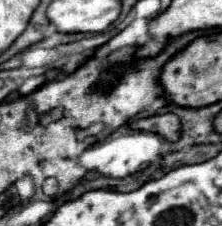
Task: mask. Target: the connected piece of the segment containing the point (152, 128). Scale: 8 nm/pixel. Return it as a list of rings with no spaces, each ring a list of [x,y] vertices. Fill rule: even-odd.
[[[159,114],[151,118],[143,118],[131,124],[131,130],[143,130],[143,132],[155,132],[161,134],[165,140],[177,140],[179,138],[179,118],[175,114]]]

